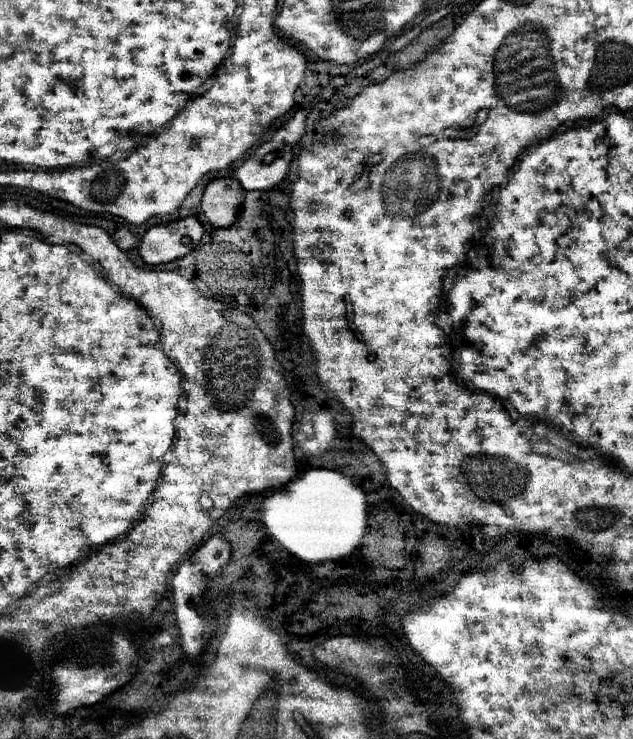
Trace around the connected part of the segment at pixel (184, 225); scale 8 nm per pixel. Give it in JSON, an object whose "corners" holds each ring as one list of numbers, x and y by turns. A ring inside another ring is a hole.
{"corners":[[195,216,165,222,149,228,141,240,139,254,145,264,157,266,189,254,203,236,203,226]]}

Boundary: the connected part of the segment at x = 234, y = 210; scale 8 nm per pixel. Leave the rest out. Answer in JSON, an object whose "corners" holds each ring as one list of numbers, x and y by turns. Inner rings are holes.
{"corners":[[215,178,205,188,201,208,215,228,229,228,235,224,243,204,245,190,235,178]]}

